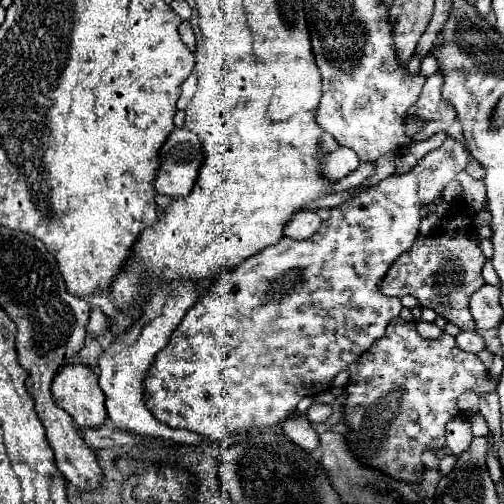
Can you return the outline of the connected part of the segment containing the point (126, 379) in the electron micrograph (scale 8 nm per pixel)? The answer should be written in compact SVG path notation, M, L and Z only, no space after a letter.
M202 280L202 282L174 282L174 284L162 284L154 290L152 298L148 304L140 308L140 316L134 320L132 328L114 338L112 344L102 350L98 356L99 386L106 396L106 410L108 410L108 420L116 424L120 430L128 430L134 434L146 434L146 436L158 436L158 438L172 438L172 441L179 444L198 445L202 443L202 438L189 430L172 430L158 422L152 412L144 404L144 378L146 372L154 360L154 356L168 344L172 332L176 326L182 322L184 314L188 312L190 306L198 302L198 298L206 292L206 288L212 284L212 280Z

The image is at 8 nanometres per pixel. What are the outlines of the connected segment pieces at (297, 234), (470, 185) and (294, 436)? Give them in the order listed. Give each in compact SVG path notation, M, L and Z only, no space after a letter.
M296 212L296 216L292 216L292 222L288 222L284 228L284 236L294 240L308 240L318 232L320 224L322 220L316 212Z
M460 172L455 179L458 180L458 182L462 184L462 188L464 188L464 200L466 200L466 204L468 204L472 210L480 212L480 210L484 208L484 200L486 200L484 182L472 178L468 172Z
M300 416L300 418L288 418L284 420L282 424L282 430L284 434L294 442L298 444L300 448L304 448L304 452L314 452L318 448L318 434L312 430L310 422L306 416Z

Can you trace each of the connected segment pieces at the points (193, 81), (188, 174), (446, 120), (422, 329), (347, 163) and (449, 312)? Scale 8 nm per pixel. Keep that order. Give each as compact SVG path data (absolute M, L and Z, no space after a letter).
M192 72L192 74L182 82L182 94L180 94L180 98L178 98L178 108L180 108L180 110L184 110L186 104L190 102L190 98L194 96L194 92L196 92L196 88L198 88L196 84L198 84L196 72Z
M174 128L160 148L160 170L156 176L158 194L188 196L204 162L204 150L198 136L186 128Z
M432 74L426 80L416 104L408 108L406 130L416 142L428 140L438 130L448 130L456 120L456 110L452 110L452 106L448 106L448 102L442 98L442 84L444 74Z
M418 320L418 322L416 322L416 330L418 330L418 334L420 334L422 338L432 338L432 340L442 334L442 330L440 330L436 324L424 322L424 320Z
M338 148L320 160L320 176L328 182L340 180L358 168L360 160L350 148Z
M458 204L456 208L452 208L434 236L418 236L412 248L400 258L396 258L396 262L390 266L384 280L380 282L380 290L384 290L384 296L402 298L410 294L420 302L422 308L434 310L456 326L474 324L468 302L470 296L486 284L482 278L482 266L486 258L478 242L468 240L472 228L474 212L466 204Z

